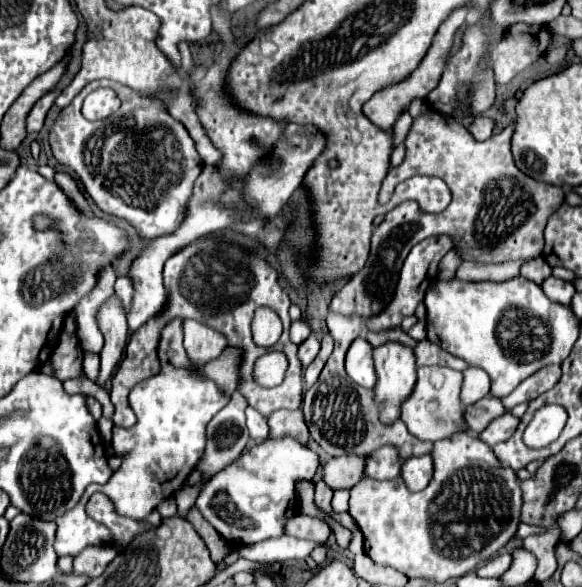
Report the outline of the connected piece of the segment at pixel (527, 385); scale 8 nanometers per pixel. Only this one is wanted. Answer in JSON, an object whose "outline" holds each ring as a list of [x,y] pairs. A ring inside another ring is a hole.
{"outline":[[[548,365],[540,371],[536,371],[534,375],[530,375],[528,379],[524,379],[510,395],[506,395],[502,399],[502,405],[510,411],[512,407],[516,407],[518,403],[524,401],[532,401],[538,395],[542,395],[544,391],[552,389],[560,379],[560,365]]]}

